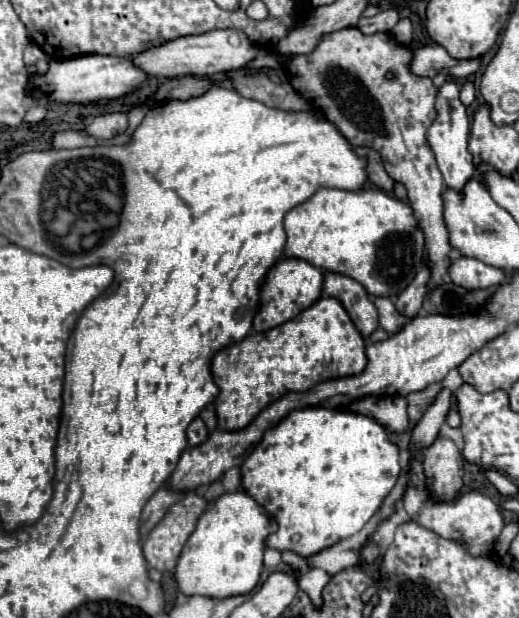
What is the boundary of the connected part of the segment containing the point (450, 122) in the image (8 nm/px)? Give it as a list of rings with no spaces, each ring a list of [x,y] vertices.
[[[446,82],[440,90],[438,90],[438,98],[436,98],[436,120],[434,124],[428,128],[426,132],[426,140],[436,156],[438,168],[444,176],[446,188],[452,188],[456,192],[462,192],[466,182],[472,180],[474,174],[474,164],[472,164],[472,156],[468,152],[468,114],[466,114],[466,106],[460,102],[458,98],[458,86],[454,82]]]

